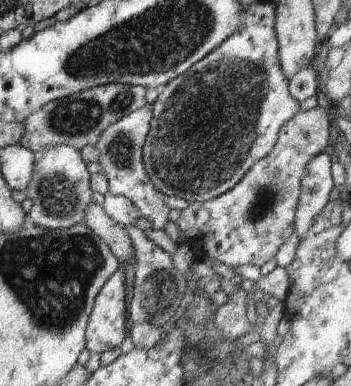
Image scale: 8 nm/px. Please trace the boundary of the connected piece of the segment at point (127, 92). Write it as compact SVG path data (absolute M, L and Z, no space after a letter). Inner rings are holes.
M104 84L50 101L41 106L36 113L25 117L22 123L25 132L18 145L36 155L44 153L54 145L68 145L80 152L86 145L95 146L102 131L108 126L120 121L122 117L126 117L126 114L140 109L142 105L146 105L144 95L146 95L145 86Z

